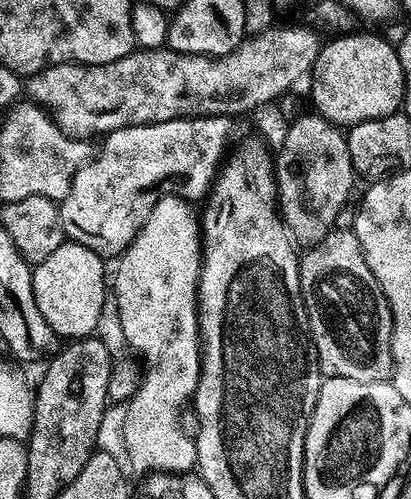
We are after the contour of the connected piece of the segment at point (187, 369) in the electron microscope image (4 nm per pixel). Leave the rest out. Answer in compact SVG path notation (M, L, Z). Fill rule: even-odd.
M165 195L160 198L160 202L154 207L154 211L150 211L150 215L146 219L146 223L138 231L138 235L127 249L120 254L116 265L116 278L111 278L110 293L116 296L116 317L120 320L120 333L124 336L124 341L132 349L144 355L143 360L146 362L146 372L143 374L143 381L140 389L137 390L131 400L127 402L124 413L124 449L128 452L128 461L134 468L140 472L140 475L147 475L151 472L155 473L187 473L196 469L196 442L191 436L188 437L176 425L178 417L178 409L193 400L196 392L196 383L200 378L200 332L198 330L198 314L196 312L196 288L200 285L200 263L202 260L202 225L192 214L193 206L189 202L183 201L181 197L173 197Z

